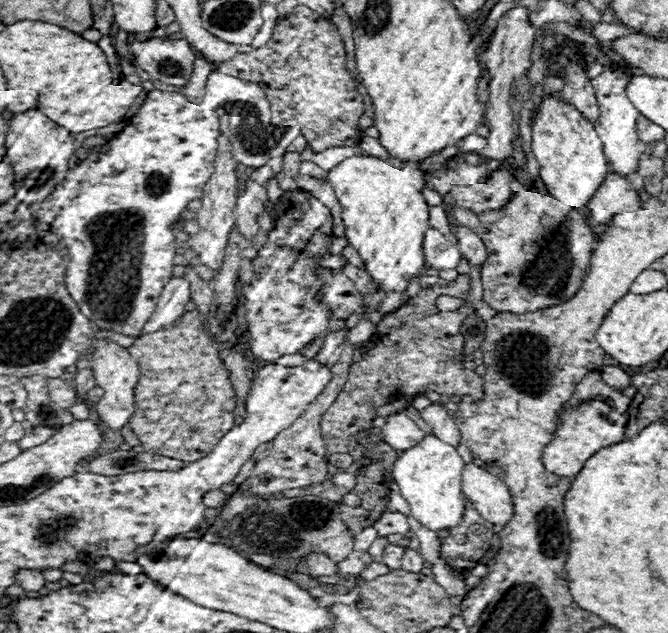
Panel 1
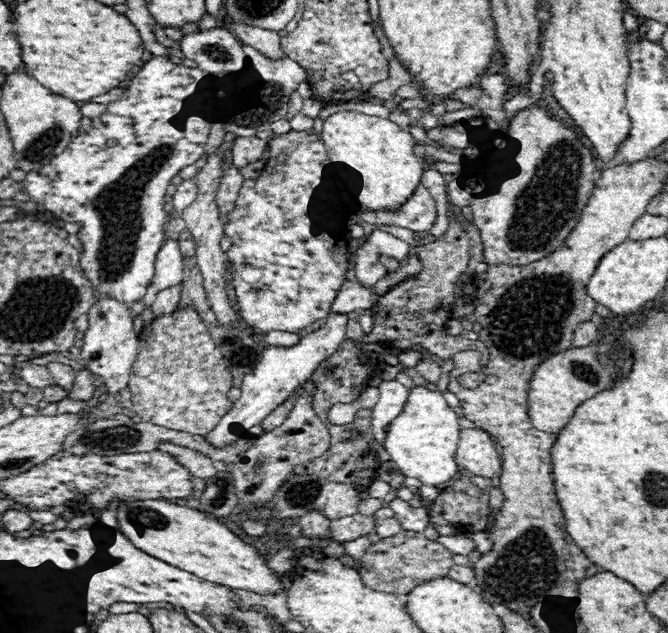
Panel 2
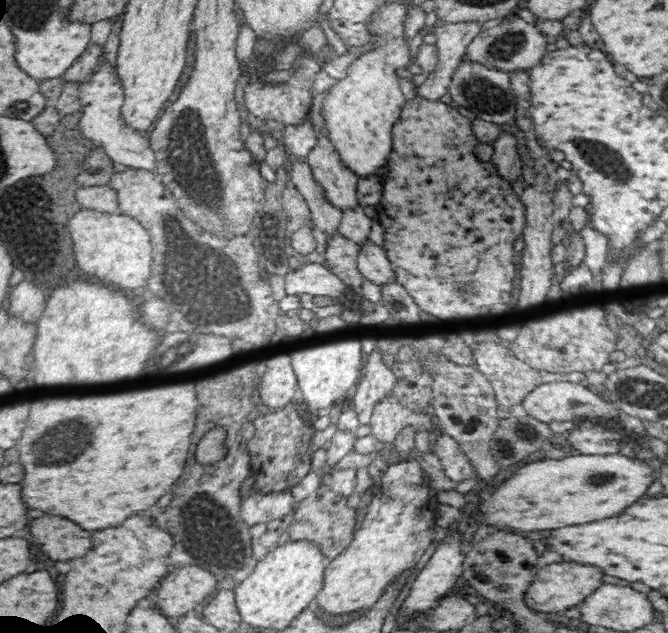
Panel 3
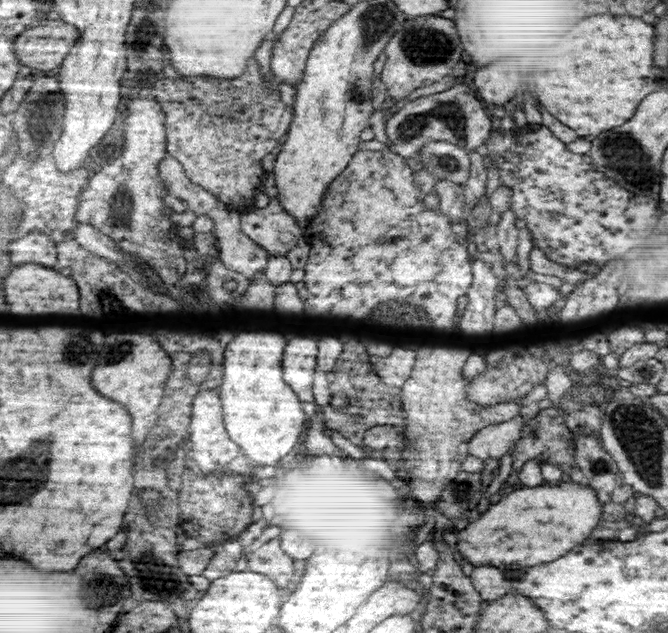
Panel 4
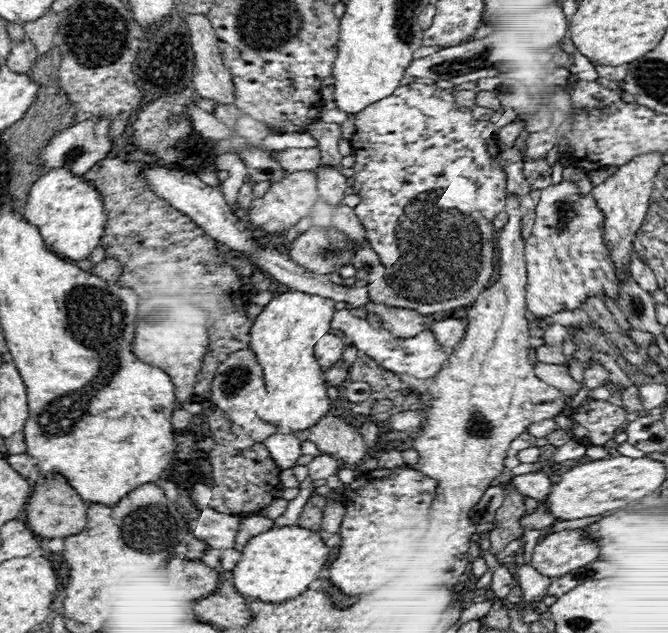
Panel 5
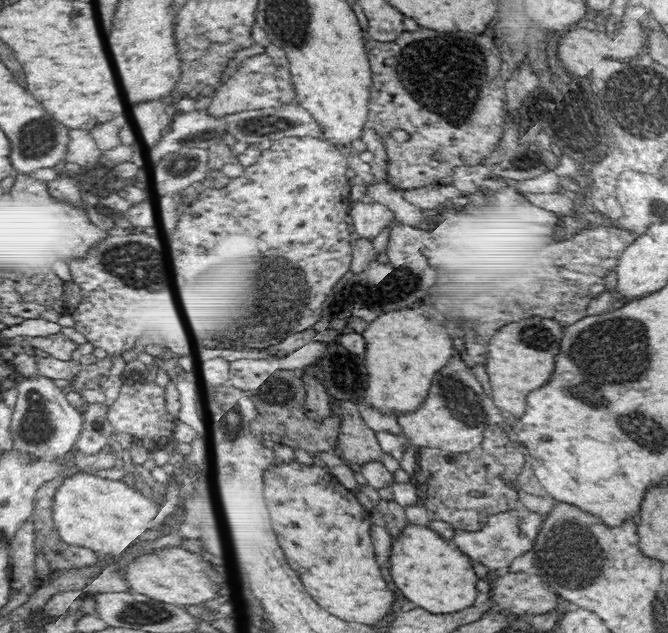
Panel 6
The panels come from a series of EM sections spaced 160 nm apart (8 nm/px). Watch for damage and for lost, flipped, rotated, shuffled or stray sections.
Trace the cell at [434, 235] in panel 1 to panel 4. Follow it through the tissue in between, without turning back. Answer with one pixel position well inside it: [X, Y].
[276, 234]

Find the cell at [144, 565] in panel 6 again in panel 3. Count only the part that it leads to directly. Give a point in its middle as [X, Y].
[561, 585]

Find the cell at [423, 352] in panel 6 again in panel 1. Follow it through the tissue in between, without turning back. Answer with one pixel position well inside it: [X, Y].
[431, 475]

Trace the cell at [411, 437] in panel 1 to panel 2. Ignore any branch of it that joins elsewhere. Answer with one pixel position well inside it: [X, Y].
[393, 396]

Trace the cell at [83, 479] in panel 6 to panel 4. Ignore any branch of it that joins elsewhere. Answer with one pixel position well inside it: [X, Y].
[531, 527]

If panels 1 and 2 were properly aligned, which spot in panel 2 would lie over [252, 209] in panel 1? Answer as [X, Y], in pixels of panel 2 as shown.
[246, 174]

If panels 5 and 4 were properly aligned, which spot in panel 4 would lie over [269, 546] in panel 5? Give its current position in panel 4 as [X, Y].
[230, 574]

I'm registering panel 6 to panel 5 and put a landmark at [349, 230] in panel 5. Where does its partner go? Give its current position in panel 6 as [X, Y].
[343, 294]

